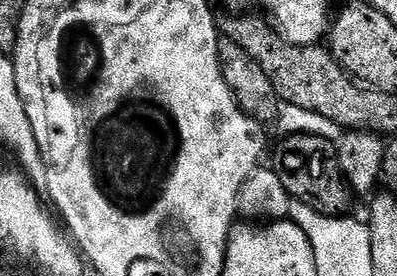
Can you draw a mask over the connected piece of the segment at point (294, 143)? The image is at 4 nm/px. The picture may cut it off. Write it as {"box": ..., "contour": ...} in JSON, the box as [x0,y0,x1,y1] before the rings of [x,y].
{"box":[273,137,353,217],"contour":[[[291,137],[279,149],[273,170],[280,177],[292,202],[309,207],[326,217],[347,217],[353,190],[343,178],[336,142],[323,137]]]}

